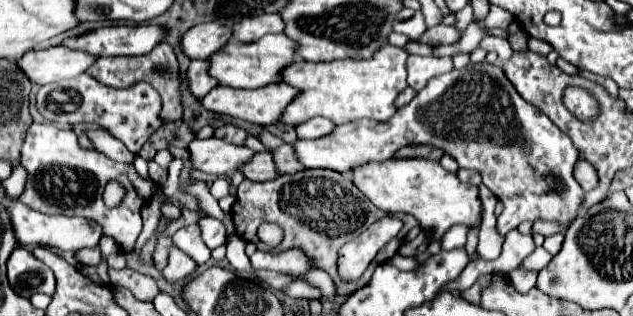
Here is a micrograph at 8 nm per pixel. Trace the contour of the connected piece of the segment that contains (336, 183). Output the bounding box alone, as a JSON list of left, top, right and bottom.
[231,169,383,295]

